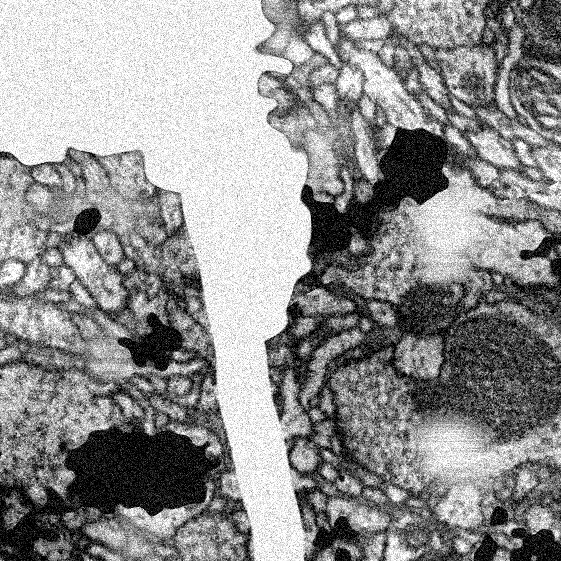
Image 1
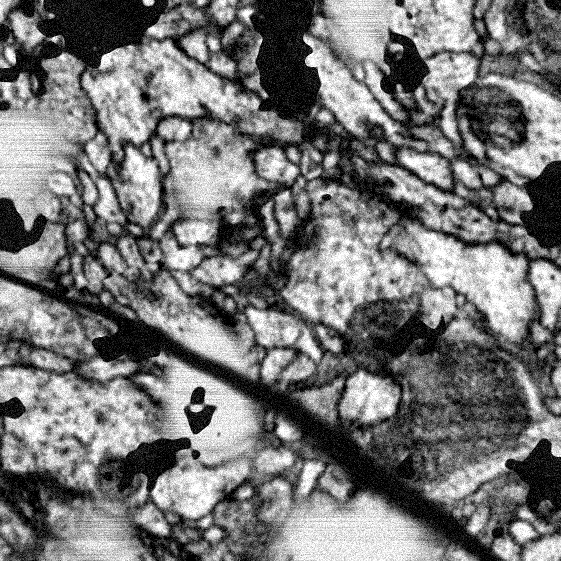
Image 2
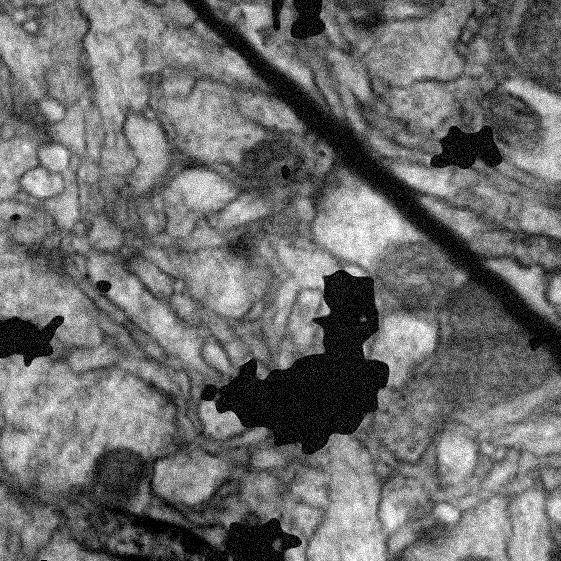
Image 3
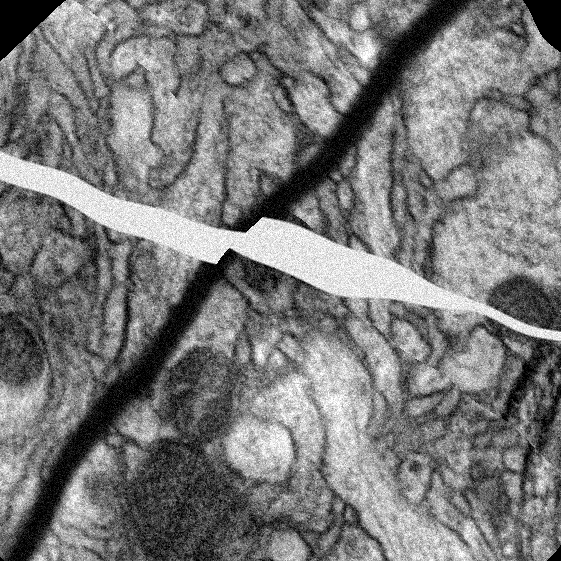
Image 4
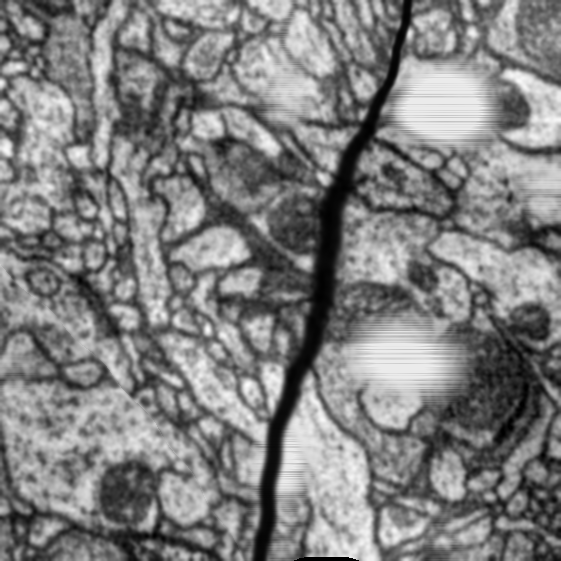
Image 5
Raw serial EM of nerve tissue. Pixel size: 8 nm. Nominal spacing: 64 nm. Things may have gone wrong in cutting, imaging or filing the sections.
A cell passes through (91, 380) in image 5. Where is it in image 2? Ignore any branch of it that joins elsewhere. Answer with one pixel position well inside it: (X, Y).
(99, 368)

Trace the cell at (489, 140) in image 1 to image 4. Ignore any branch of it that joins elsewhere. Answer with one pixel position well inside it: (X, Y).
(114, 335)

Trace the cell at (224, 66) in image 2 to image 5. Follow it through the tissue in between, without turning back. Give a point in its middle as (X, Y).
(223, 90)

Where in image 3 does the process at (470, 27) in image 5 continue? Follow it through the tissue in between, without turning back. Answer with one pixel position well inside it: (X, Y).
(479, 57)

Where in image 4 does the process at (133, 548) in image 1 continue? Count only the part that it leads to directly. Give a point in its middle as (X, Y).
(504, 439)

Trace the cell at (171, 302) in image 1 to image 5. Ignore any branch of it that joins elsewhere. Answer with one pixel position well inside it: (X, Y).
(217, 352)

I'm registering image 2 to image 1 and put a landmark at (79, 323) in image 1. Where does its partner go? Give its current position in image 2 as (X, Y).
(79, 324)

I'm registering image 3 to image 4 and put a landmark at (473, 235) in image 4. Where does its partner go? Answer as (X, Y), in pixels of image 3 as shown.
(106, 401)

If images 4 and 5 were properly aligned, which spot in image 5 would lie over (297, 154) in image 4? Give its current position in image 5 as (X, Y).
(235, 217)

